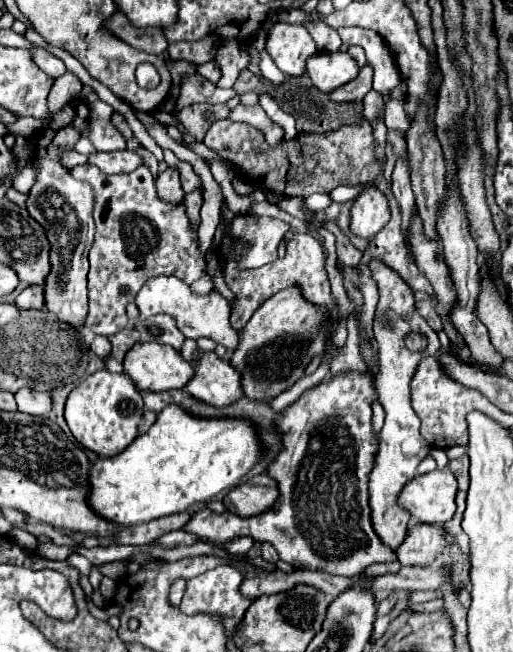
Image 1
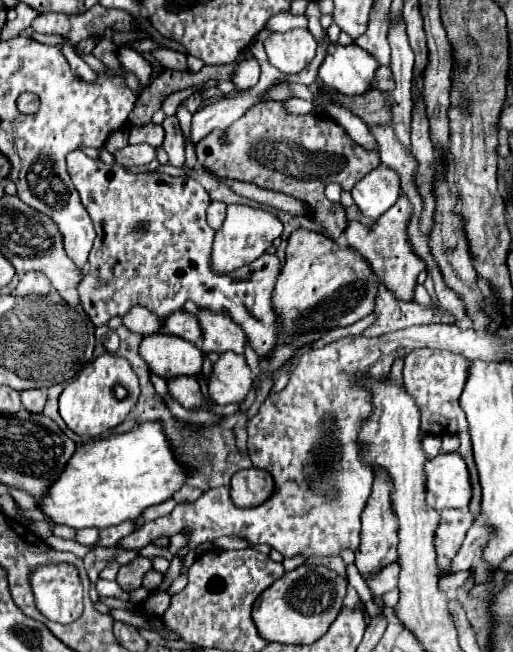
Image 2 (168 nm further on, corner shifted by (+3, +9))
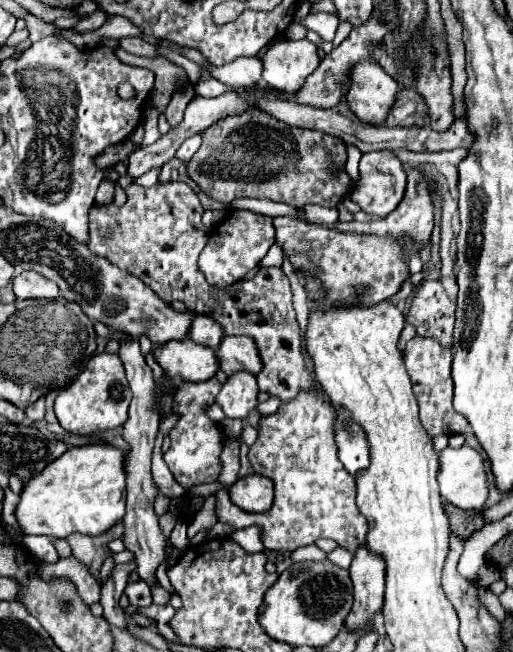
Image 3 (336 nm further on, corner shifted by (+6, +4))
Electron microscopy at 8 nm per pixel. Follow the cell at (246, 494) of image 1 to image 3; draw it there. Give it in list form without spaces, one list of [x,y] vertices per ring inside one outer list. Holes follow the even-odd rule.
[[[261,474],[239,478],[229,488],[231,502],[245,512],[267,512],[273,504],[273,484]]]

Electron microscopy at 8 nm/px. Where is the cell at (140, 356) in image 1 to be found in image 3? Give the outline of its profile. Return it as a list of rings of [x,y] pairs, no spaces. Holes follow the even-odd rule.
[[[173,340],[153,350],[155,360],[171,376],[171,380],[189,380],[203,382],[217,374],[219,360],[215,358],[215,350],[207,346],[199,346],[193,340]]]

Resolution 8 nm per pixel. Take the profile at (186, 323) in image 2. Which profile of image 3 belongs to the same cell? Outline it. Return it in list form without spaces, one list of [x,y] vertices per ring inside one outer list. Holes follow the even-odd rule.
[[[197,316],[193,320],[193,326],[189,330],[189,338],[201,346],[209,346],[213,350],[219,348],[221,340],[223,340],[223,328],[219,326],[219,322],[215,322],[209,316]]]

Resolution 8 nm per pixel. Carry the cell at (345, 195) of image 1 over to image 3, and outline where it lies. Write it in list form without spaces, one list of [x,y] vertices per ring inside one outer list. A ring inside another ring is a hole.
[[[307,204],[302,207],[308,222],[330,225],[338,221],[339,212],[337,208],[325,208],[319,205]]]

